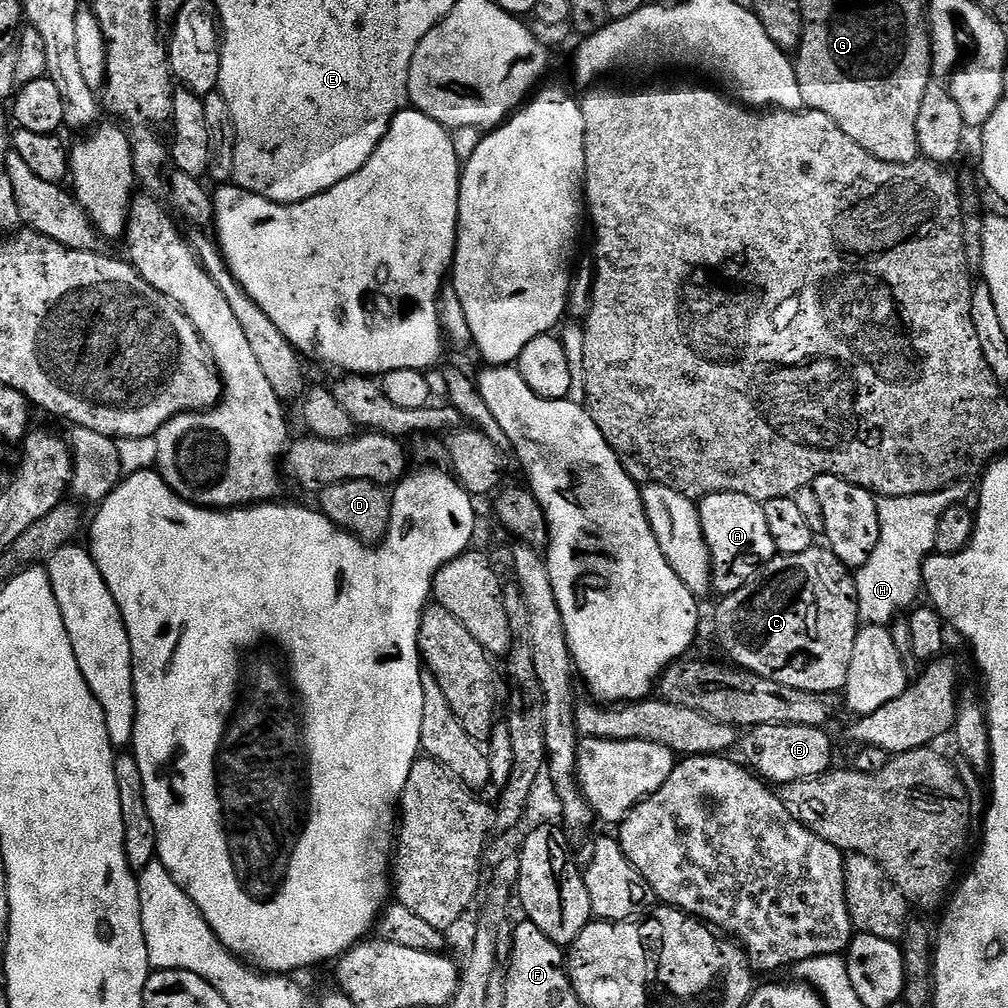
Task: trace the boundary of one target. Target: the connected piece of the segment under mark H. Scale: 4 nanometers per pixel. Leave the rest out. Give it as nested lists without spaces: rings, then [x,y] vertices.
[[[959,480],[930,494],[877,499],[878,546],[874,546],[874,554],[854,572],[858,610],[864,624],[888,626],[917,603],[916,595],[921,595],[924,586],[924,562],[936,552],[938,518],[942,518],[950,506],[969,499],[968,486],[968,480]]]

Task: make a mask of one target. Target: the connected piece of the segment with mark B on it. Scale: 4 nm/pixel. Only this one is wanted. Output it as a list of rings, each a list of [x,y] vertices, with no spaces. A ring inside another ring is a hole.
[[[760,724],[757,728],[747,729],[739,741],[739,751],[744,751],[743,763],[757,776],[763,778],[769,785],[783,786],[799,780],[809,780],[820,776],[833,767],[832,740],[824,728],[802,726],[801,724]]]

